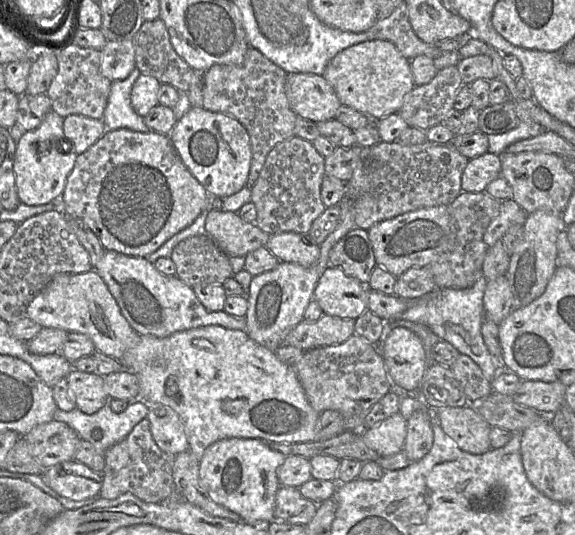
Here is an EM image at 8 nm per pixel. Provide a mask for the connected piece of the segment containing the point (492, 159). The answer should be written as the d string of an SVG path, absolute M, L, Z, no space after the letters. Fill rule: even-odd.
M485 153L469 160L461 178L463 192L485 192L487 186L501 176L501 160L497 154Z

